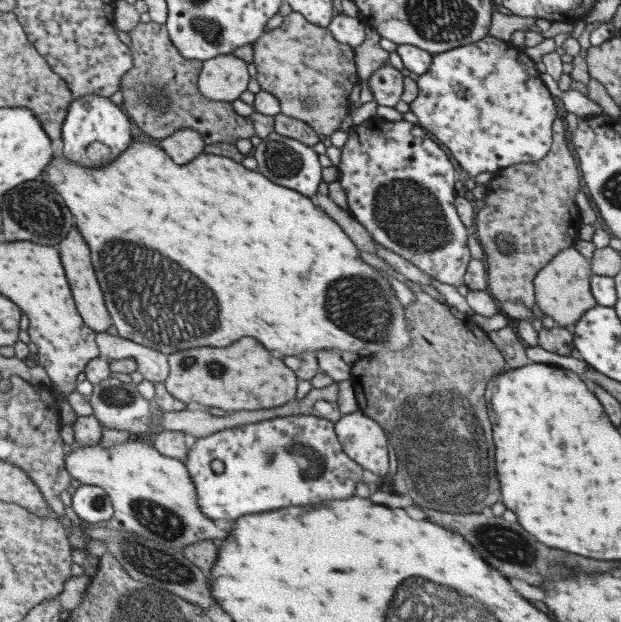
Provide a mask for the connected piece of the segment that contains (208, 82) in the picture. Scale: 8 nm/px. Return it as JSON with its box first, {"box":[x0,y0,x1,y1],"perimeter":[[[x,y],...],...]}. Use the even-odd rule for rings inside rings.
{"box":[197,55,249,103],"perimeter":[[[216,55],[202,64],[197,87],[207,99],[231,103],[246,90],[249,78],[246,63],[234,55]]]}

